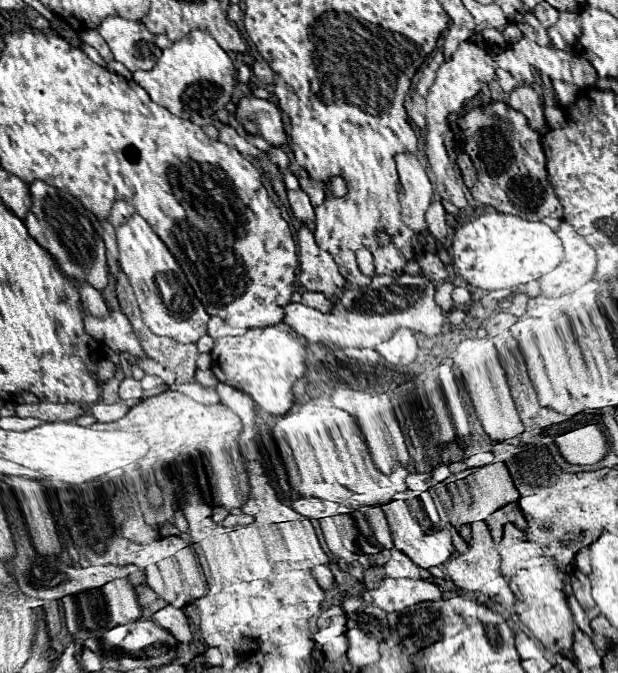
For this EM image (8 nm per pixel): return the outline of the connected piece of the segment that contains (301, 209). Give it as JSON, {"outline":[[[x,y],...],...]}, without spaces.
{"outline":[[[288,190],[288,202],[290,202],[290,208],[294,212],[294,216],[298,220],[302,220],[312,232],[314,232],[314,222],[316,222],[316,216],[314,216],[314,208],[310,204],[310,198],[306,192],[302,190]]]}

